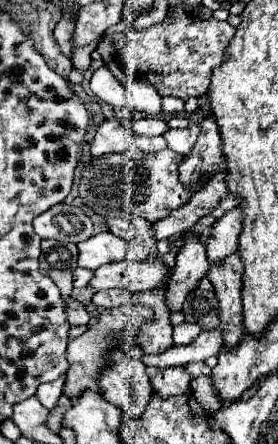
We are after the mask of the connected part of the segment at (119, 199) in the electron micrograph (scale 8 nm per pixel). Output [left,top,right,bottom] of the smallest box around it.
[80,146,190,222]

